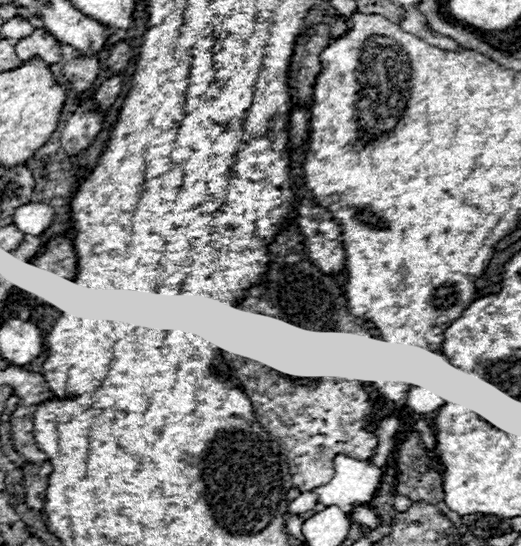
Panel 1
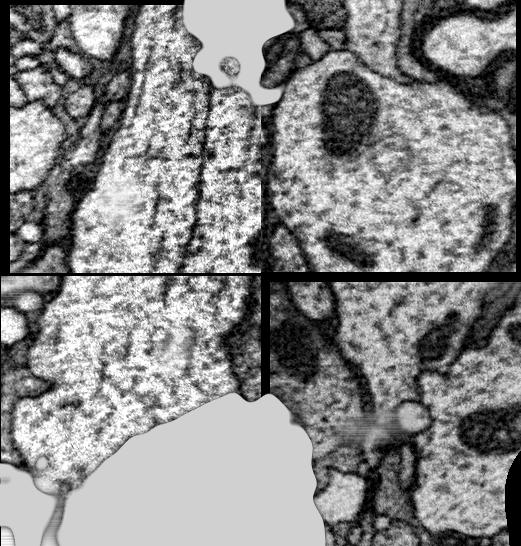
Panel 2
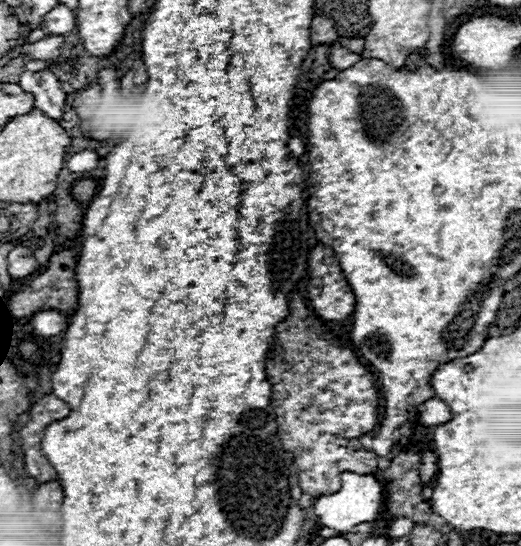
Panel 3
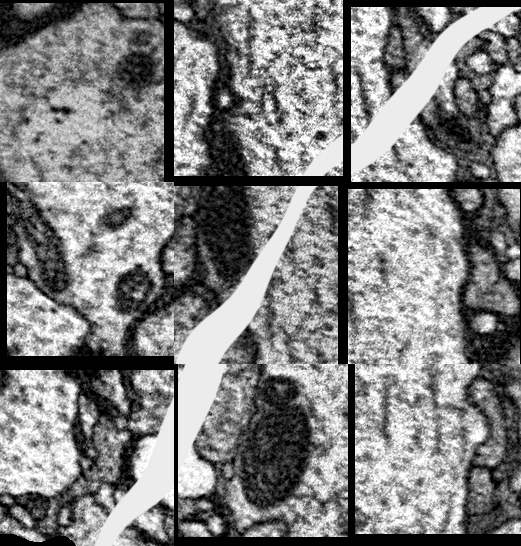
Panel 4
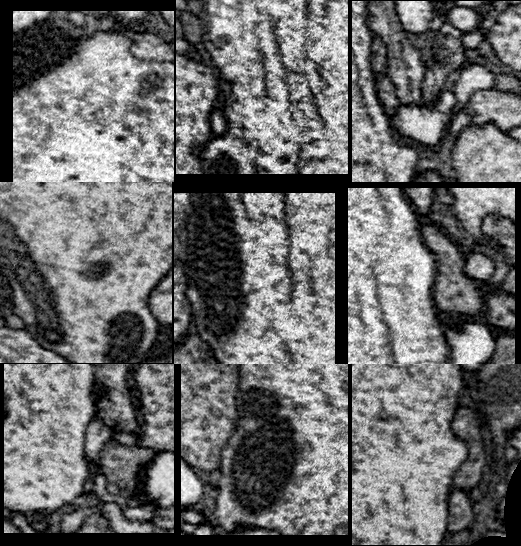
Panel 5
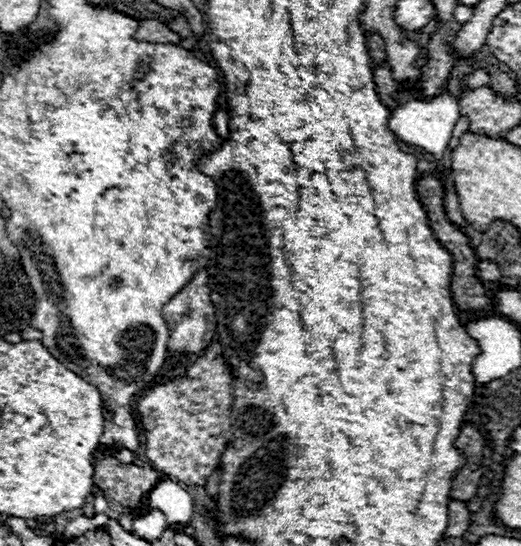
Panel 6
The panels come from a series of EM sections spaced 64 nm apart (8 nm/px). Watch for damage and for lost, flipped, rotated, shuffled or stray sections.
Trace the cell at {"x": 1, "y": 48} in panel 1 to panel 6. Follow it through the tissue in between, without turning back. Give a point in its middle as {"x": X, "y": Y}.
{"x": 489, "y": 114}

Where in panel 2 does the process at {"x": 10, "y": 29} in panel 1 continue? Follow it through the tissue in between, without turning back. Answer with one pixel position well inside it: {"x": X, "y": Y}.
{"x": 27, "y": 63}

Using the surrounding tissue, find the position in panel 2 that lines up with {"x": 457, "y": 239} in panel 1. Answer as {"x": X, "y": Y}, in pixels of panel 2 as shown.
{"x": 444, "y": 289}

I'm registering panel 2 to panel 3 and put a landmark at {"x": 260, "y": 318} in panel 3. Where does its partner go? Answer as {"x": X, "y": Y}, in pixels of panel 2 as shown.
{"x": 231, "y": 314}

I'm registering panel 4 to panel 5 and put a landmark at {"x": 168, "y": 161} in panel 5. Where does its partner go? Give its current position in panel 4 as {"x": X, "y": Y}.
{"x": 153, "y": 119}

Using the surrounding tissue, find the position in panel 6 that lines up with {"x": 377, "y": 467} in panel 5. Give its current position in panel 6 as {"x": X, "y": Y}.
{"x": 380, "y": 469}

